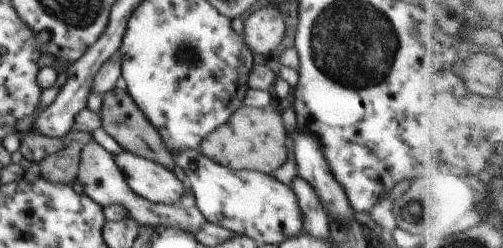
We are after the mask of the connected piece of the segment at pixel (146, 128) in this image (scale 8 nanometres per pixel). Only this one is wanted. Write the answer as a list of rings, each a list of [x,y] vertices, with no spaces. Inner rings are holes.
[[[122,84],[104,94],[100,116],[102,128],[118,142],[123,150],[128,150],[142,158],[156,162],[156,164],[160,164],[160,166],[166,167],[174,173],[175,158],[168,152],[168,148],[164,146],[158,131],[150,124],[140,108],[136,106]]]

